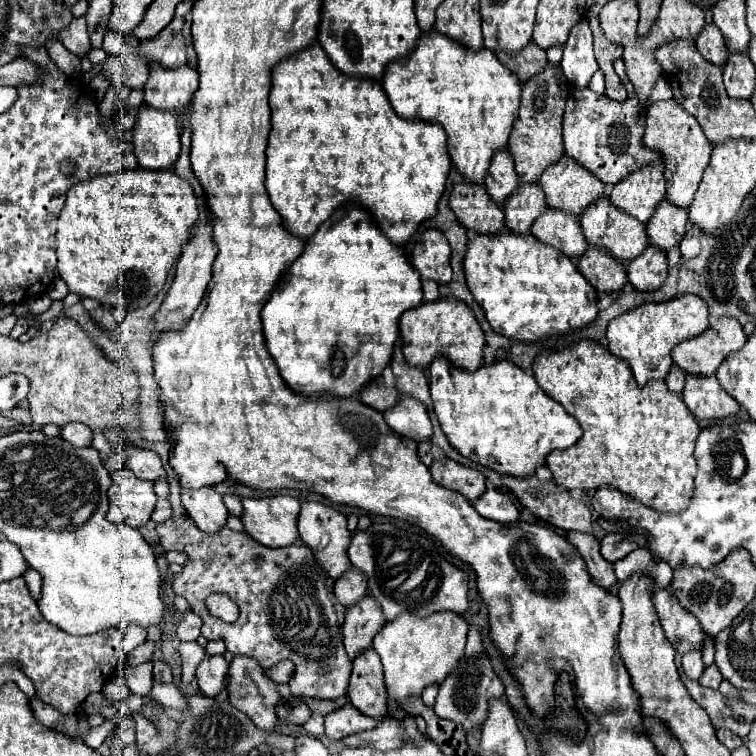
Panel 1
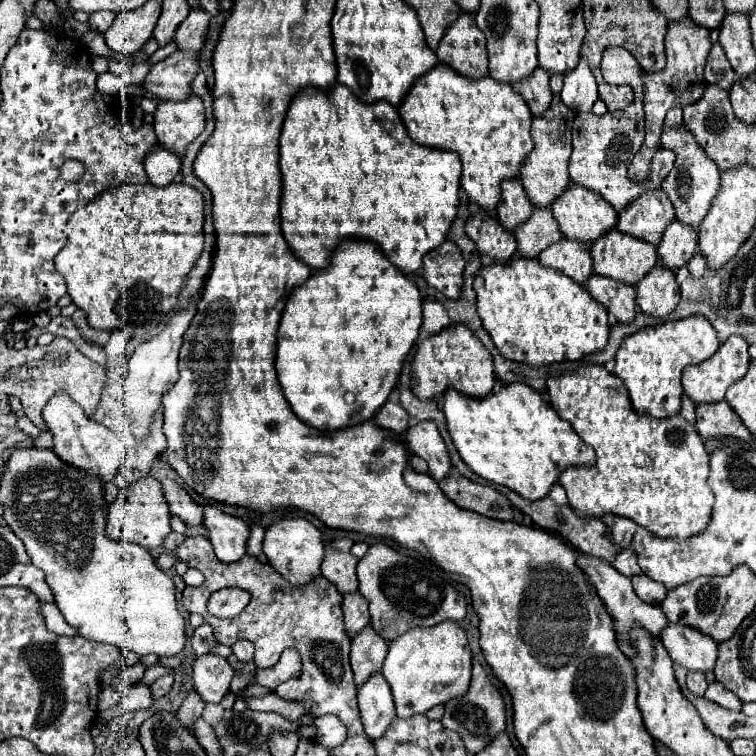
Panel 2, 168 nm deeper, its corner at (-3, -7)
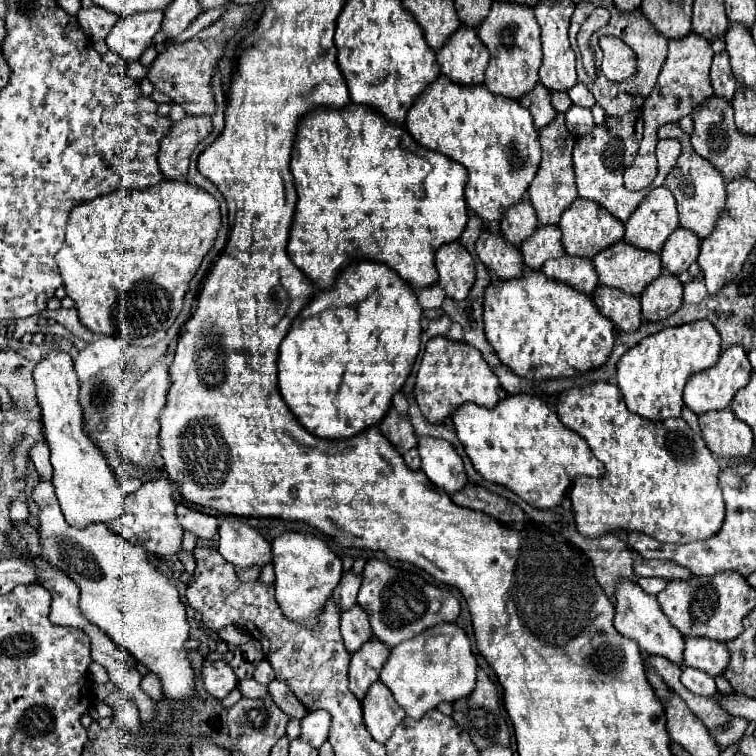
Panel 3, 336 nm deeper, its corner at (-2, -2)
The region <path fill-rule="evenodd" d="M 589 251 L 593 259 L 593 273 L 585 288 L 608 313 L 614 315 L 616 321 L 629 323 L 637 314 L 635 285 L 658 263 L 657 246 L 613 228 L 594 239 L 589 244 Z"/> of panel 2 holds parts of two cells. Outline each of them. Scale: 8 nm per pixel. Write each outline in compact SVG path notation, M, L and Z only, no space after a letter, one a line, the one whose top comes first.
M617 228L605 231L600 237L589 244L589 251L593 259L593 272L603 277L610 277L615 281L628 285L637 285L658 263L657 246L633 235L619 231Z
M593 272L585 283L585 288L608 313L614 315L616 321L629 323L637 314L635 286Z

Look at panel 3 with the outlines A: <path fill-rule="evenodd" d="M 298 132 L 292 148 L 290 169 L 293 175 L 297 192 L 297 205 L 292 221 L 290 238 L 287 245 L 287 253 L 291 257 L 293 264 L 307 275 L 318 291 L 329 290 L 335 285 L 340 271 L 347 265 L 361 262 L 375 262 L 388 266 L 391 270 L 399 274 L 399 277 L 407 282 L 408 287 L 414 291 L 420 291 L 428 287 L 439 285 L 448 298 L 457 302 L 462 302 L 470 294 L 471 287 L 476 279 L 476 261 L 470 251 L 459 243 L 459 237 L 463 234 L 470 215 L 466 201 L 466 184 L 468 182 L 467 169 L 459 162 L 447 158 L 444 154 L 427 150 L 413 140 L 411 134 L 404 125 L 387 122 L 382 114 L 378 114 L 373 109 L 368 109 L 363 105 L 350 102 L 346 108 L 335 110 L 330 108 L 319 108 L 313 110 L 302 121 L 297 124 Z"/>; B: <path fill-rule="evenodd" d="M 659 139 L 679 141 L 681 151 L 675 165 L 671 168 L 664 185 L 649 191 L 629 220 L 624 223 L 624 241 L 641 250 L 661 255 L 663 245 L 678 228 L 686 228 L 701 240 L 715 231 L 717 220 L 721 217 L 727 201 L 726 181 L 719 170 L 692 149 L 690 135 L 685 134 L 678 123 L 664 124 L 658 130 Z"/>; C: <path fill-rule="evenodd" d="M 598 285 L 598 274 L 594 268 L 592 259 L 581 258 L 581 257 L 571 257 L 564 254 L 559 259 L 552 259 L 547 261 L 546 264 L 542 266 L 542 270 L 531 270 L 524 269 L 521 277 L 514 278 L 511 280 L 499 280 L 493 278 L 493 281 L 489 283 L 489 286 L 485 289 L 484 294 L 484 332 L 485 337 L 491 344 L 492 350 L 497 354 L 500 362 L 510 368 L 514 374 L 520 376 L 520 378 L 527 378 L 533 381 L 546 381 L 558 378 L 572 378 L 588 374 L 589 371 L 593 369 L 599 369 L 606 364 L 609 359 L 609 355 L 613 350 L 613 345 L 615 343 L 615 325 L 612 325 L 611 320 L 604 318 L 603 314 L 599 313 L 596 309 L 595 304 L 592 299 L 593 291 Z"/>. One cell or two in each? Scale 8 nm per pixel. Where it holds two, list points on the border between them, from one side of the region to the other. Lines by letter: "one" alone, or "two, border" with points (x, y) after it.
A: two, border (457, 241), (443, 243), (436, 250), (434, 256), (434, 266), (438, 273), (436, 283)
B: two, border (664, 184), (675, 200), (680, 226)
C: two, border (542, 270), (551, 280), (566, 283), (591, 297)

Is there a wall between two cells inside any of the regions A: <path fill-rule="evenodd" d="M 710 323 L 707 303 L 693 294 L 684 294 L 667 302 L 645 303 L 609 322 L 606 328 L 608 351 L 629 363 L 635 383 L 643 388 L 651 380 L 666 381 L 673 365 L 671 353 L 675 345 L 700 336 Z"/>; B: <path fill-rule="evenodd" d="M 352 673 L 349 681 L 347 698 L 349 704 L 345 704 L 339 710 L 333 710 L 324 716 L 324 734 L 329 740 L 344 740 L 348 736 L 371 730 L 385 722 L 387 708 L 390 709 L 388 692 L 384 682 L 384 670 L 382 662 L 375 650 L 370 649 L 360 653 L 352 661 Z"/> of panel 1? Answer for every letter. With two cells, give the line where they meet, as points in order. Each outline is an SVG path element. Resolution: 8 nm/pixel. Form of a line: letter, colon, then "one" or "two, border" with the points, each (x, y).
A: one
B: two, border (350, 702), (354, 707), (372, 718), (380, 716), (385, 718)

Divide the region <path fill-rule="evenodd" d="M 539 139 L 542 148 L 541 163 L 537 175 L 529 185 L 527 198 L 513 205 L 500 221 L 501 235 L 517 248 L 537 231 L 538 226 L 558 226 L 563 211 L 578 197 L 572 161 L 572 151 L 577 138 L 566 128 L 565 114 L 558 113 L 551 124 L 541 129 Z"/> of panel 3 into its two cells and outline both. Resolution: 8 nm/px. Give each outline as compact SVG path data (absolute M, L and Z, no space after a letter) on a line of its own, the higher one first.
M558 113L556 118L539 131L540 146L542 148L541 163L537 175L529 185L527 198L535 209L540 226L558 226L563 211L578 197L572 151L576 136L567 130L565 114Z
M528 198L513 205L500 221L501 235L512 246L519 248L540 226L535 209Z

